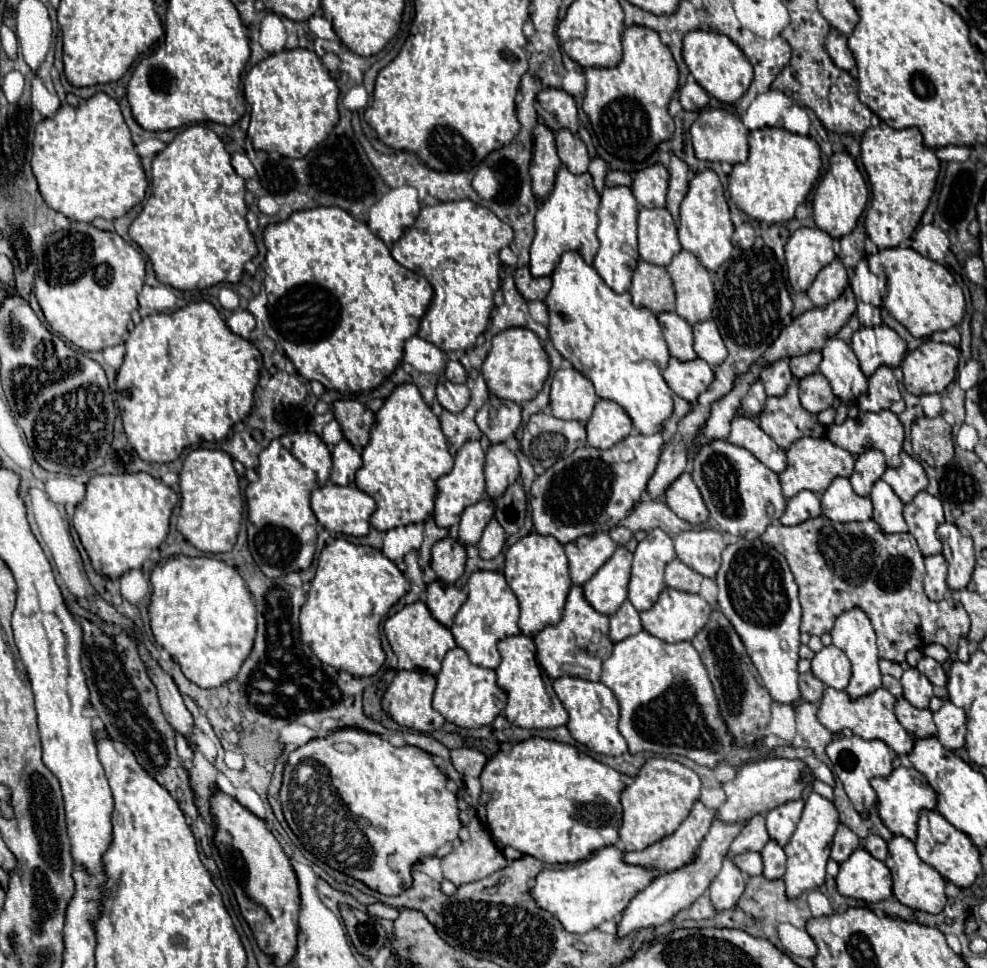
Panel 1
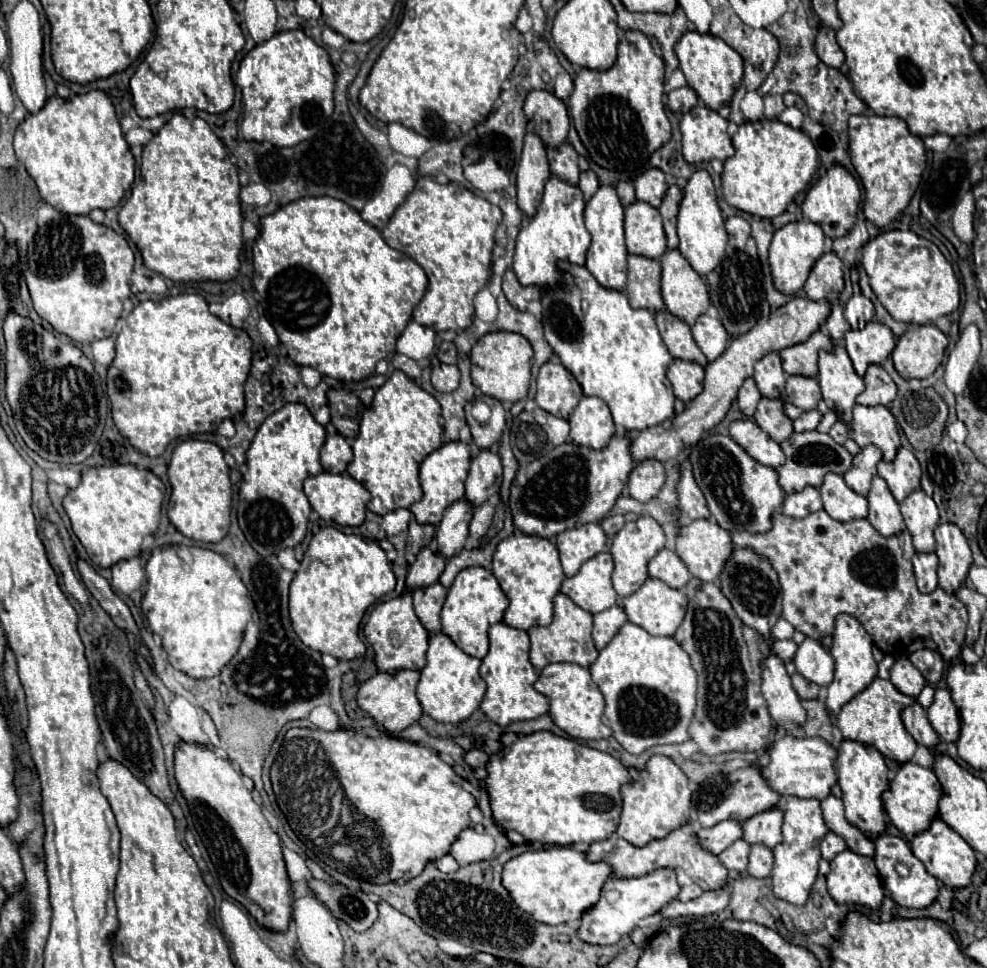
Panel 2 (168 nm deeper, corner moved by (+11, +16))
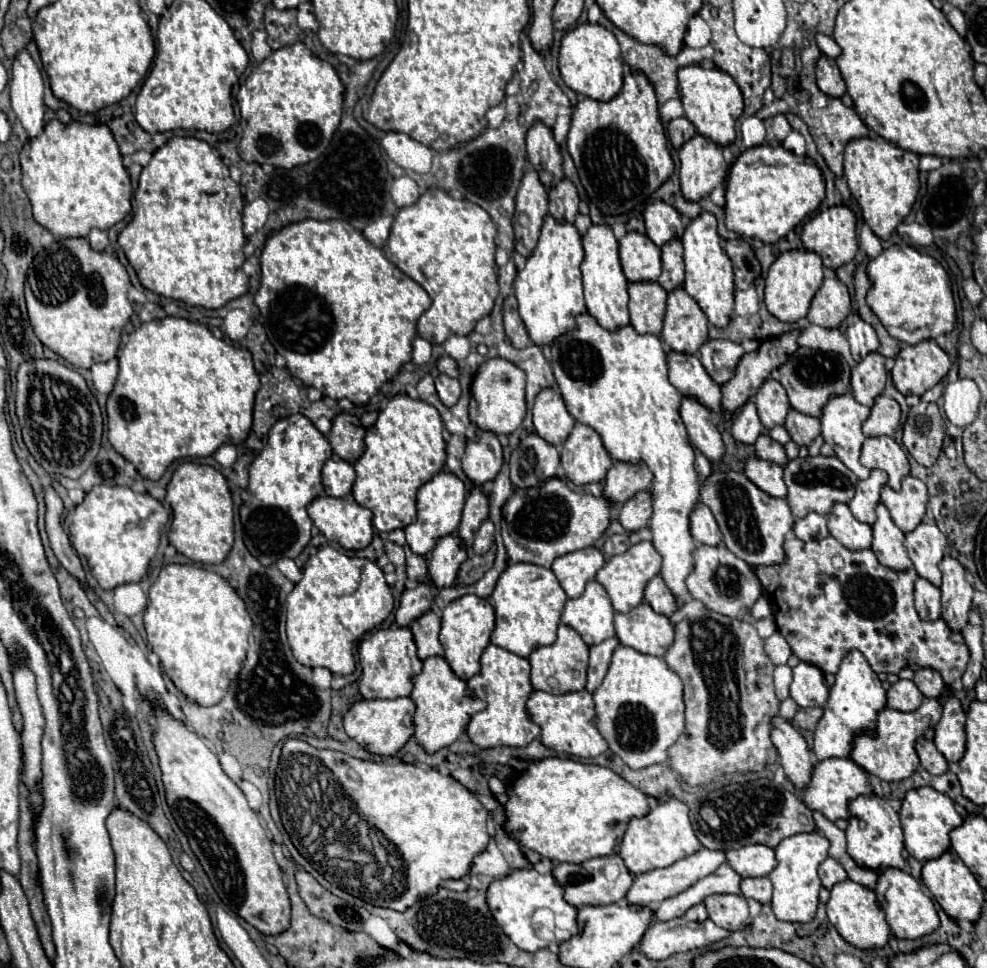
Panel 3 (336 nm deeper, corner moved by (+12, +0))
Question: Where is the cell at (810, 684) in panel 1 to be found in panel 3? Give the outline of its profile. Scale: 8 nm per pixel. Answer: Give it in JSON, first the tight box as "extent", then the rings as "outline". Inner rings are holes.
{"extent":[794,708,822,732],"outline":[[[798,708],[794,724],[802,730],[812,730],[814,732],[820,718],[822,718],[822,708]]]}

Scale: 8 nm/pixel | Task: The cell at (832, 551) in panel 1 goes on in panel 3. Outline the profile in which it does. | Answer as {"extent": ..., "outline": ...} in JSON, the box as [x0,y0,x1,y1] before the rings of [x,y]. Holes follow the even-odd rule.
{"extent":[758,534,968,684],"outline":[[[788,534],[784,548],[786,548],[786,562],[776,566],[758,566],[758,578],[762,582],[764,596],[770,600],[770,606],[774,610],[778,632],[790,644],[792,654],[798,656],[802,662],[814,664],[824,674],[836,674],[842,656],[846,656],[846,652],[850,650],[858,650],[864,654],[874,672],[898,674],[906,666],[932,668],[940,672],[944,684],[952,684],[964,674],[968,664],[968,648],[964,644],[962,634],[952,632],[942,618],[938,618],[936,622],[920,620],[914,608],[912,590],[914,580],[918,578],[914,568],[906,572],[894,572],[882,566],[872,550],[852,552],[832,536],[802,542],[796,536]],[[834,556],[842,556],[844,560],[842,568],[832,566]]]}

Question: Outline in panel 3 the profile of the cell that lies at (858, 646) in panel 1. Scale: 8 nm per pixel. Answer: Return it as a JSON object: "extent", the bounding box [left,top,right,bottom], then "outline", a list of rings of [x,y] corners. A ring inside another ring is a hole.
{"extent":[814,650,886,760],"outline":[[[852,650],[840,664],[836,674],[836,684],[830,688],[828,702],[824,706],[824,716],[818,722],[814,732],[814,754],[818,760],[826,760],[826,756],[848,758],[852,752],[854,736],[876,730],[876,716],[886,708],[886,690],[882,688],[880,678],[870,668],[866,658]]]}

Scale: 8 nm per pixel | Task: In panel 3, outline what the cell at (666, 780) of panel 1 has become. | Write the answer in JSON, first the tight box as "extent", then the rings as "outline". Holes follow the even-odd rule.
{"extent":[618,798,702,876],"outline":[[[670,798],[668,802],[660,800],[658,806],[654,810],[650,810],[650,814],[646,814],[644,818],[630,820],[618,854],[622,856],[630,874],[638,876],[638,874],[650,872],[654,868],[666,868],[686,856],[698,852],[700,848],[702,848],[702,844],[696,838],[694,828],[690,824],[688,806],[676,798]]]}

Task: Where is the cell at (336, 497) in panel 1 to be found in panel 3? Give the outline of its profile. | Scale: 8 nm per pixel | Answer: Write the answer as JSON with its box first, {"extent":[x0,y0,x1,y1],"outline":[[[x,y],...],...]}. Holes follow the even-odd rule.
{"extent":[308,496,374,550],"outline":[[[322,496],[308,504],[308,514],[314,526],[330,540],[346,550],[362,550],[372,542],[374,514],[356,504],[350,496]]]}

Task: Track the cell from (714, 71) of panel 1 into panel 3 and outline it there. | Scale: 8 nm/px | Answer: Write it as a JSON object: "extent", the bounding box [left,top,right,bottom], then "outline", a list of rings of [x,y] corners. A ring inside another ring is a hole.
{"extent":[678,66,744,146],"outline":[[[686,66],[678,70],[680,82],[680,100],[684,104],[686,118],[694,124],[700,136],[714,140],[718,146],[730,146],[736,138],[736,120],[742,116],[744,102],[742,92],[736,82],[718,68],[702,68],[702,66]]]}

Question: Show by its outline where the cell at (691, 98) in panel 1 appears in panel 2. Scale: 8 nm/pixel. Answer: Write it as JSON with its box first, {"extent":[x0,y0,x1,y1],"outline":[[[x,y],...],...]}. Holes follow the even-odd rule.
{"extent":[667,86,699,112],"outline":[[[681,86],[681,88],[675,88],[675,90],[671,90],[669,94],[667,94],[667,106],[673,110],[673,112],[687,112],[687,110],[691,110],[695,104],[699,104],[699,98],[697,98],[697,94],[695,94],[695,90],[693,88],[689,88],[689,86]]]}

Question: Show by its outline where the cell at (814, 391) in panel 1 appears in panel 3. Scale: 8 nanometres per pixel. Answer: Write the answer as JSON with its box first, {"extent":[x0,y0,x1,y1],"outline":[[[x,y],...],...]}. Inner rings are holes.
{"extent":[784,410,820,446],"outline":[[[790,410],[784,428],[788,430],[790,438],[798,446],[810,446],[816,440],[816,436],[820,434],[820,420],[812,418],[812,416],[806,416],[802,412]]]}

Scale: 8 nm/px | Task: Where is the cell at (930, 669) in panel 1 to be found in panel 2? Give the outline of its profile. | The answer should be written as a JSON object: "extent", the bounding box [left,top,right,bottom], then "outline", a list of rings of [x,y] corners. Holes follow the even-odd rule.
{"extent":[909,648,945,684],"outline":[[[927,648],[915,650],[913,654],[909,654],[909,660],[913,662],[913,666],[915,666],[919,672],[923,672],[923,676],[927,678],[927,682],[935,684],[935,682],[941,680],[943,670],[945,670],[945,662],[943,662],[943,658],[939,656],[939,652],[927,650]]]}

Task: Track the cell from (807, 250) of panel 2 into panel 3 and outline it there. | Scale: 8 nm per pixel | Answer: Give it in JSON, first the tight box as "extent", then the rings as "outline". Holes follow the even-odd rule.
{"extent":[766,250,824,322],"outline":[[[790,250],[776,258],[766,278],[766,308],[782,322],[796,322],[808,314],[810,302],[824,278],[824,266],[818,254],[808,250]]]}

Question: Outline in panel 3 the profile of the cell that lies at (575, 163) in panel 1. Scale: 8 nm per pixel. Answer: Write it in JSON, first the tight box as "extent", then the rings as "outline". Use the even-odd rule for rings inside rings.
{"extent":[548,180,578,224],"outline":[[[562,180],[556,188],[548,192],[550,196],[550,216],[560,224],[572,224],[578,214],[578,192],[570,180]]]}

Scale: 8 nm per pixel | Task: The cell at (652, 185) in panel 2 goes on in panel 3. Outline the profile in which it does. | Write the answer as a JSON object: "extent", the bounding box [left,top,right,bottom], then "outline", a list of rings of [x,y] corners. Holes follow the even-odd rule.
{"extent":[644,200,684,248],"outline":[[[656,200],[646,208],[644,222],[646,222],[648,238],[658,248],[662,248],[662,244],[666,244],[666,240],[674,240],[674,236],[680,238],[684,232],[680,214],[670,204],[666,204],[662,200]]]}

